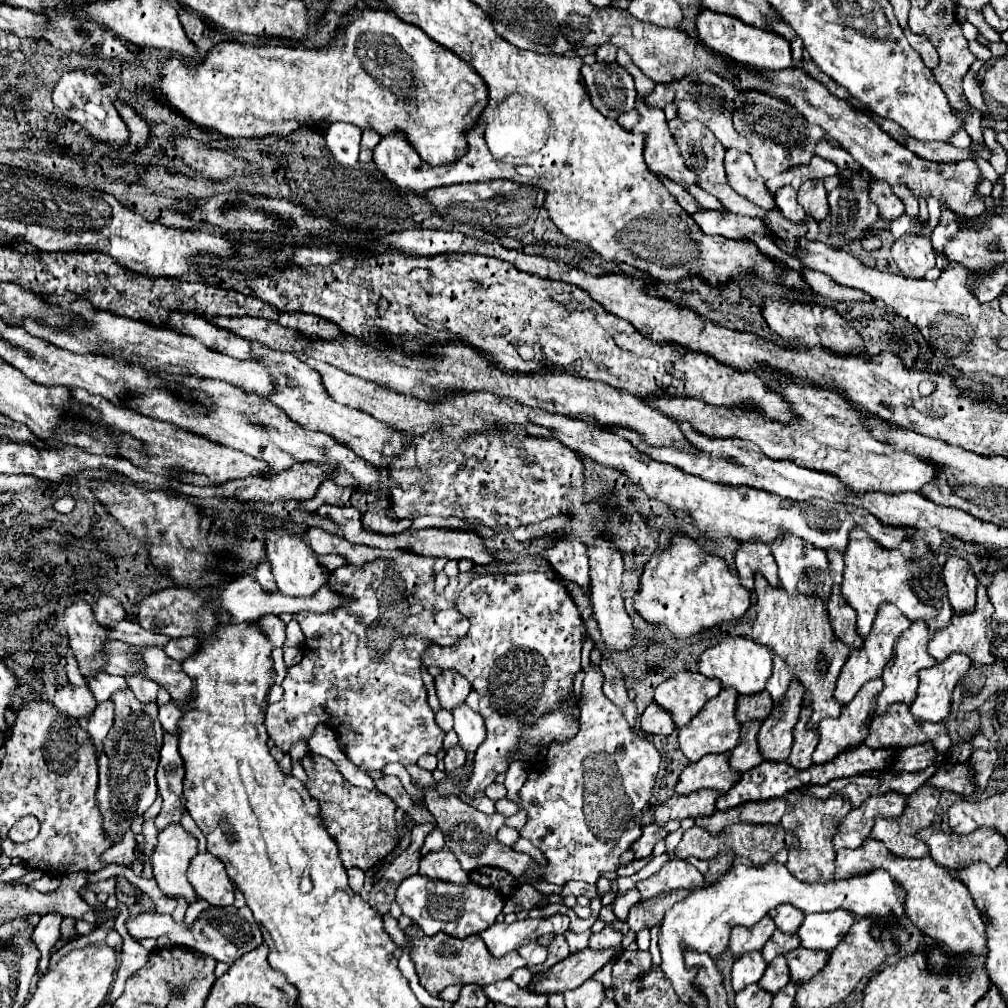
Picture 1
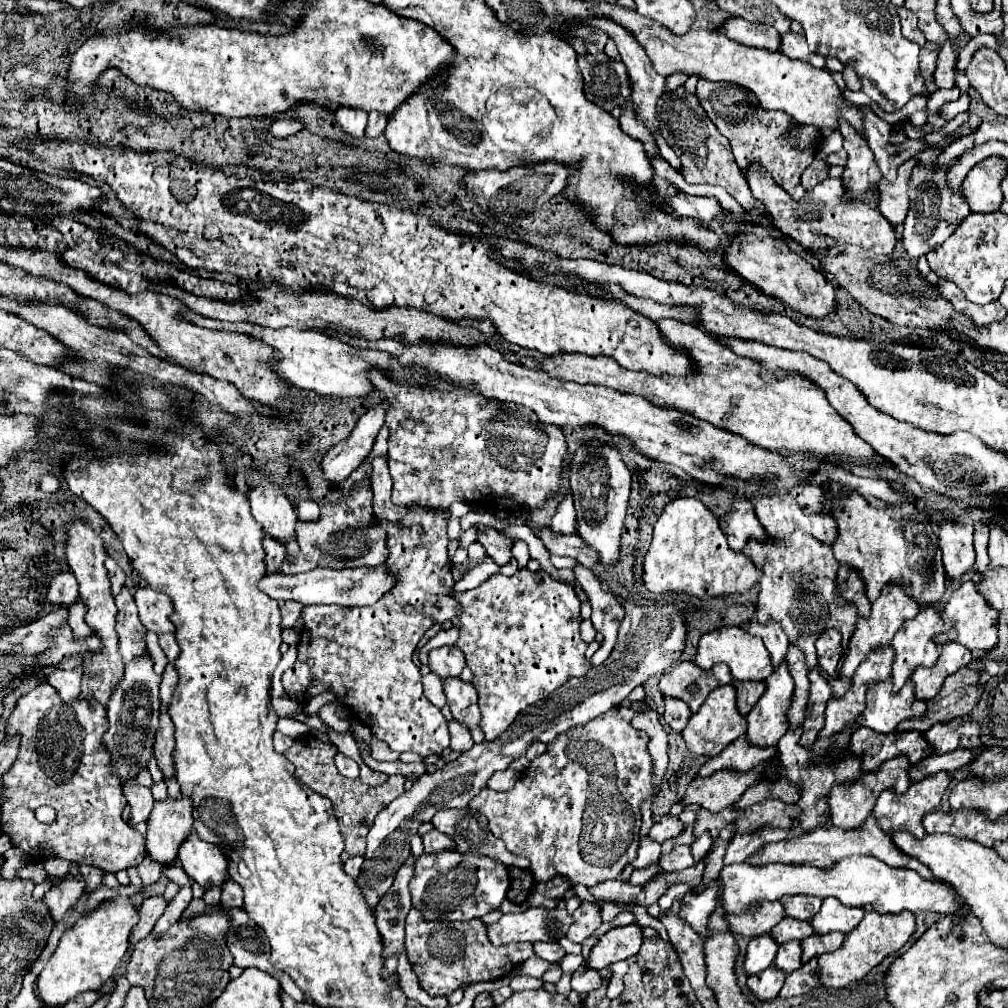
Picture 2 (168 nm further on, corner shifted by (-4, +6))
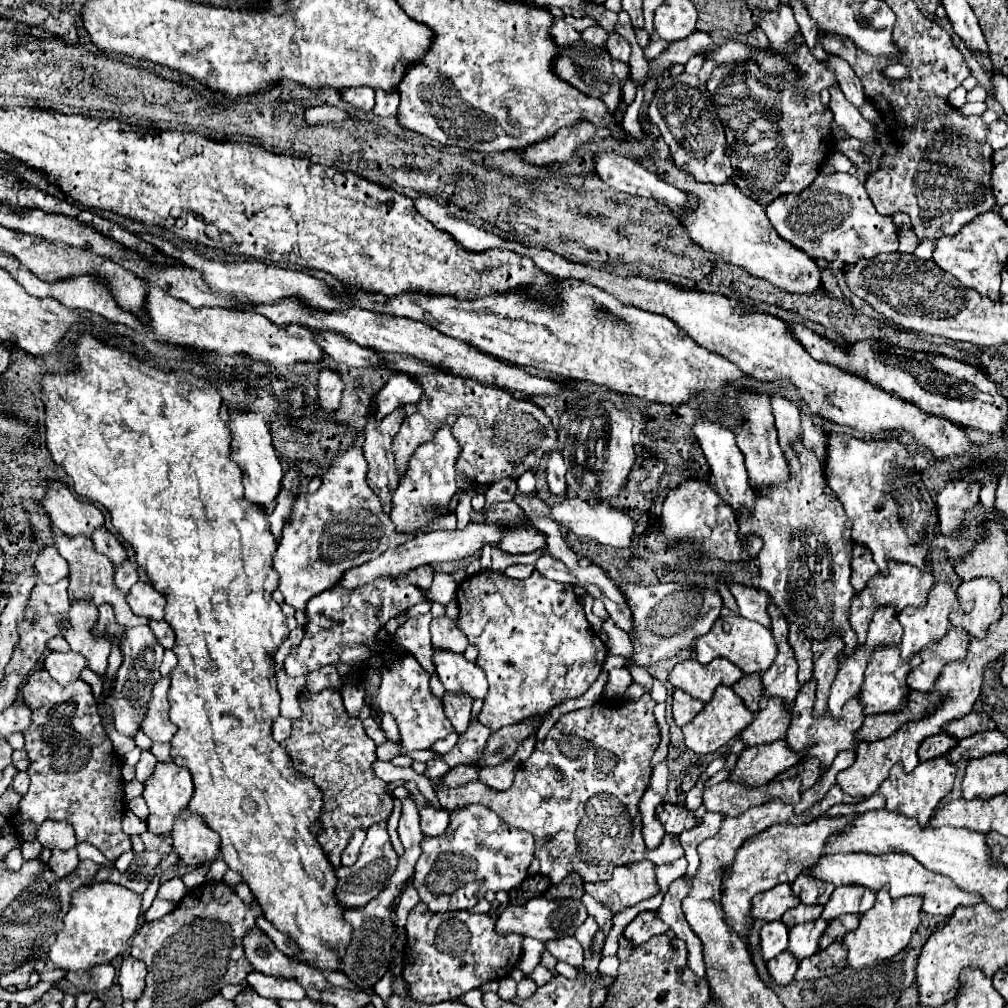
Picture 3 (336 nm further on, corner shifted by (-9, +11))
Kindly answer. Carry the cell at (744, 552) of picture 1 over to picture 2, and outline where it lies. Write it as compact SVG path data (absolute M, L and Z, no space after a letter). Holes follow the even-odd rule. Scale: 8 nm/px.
M736 499L732 503L732 513L728 513L722 519L722 529L728 537L728 545L734 551L742 551L744 543L748 543L750 539L756 539L756 541L768 539L768 535L764 533L764 527L756 519L752 503L744 499Z

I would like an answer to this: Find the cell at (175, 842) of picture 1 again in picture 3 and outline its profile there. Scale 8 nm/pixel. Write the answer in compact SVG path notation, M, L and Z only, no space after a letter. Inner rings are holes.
M157 762L151 778L147 778L143 786L143 798L149 808L149 832L169 834L175 816L187 808L193 796L189 770L173 762Z

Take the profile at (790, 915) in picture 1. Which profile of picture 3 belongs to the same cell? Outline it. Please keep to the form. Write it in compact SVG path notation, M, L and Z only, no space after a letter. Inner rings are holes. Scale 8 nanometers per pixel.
M801 873L791 888L805 904L827 904L831 892L835 890L833 884L821 884L821 880L813 878L809 873Z

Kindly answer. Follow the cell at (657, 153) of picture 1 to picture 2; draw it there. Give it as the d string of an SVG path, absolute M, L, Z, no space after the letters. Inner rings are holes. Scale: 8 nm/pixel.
M586 19L586 25L602 29L604 33L608 33L608 35L614 39L614 43L616 43L616 47L618 47L618 51L620 51L620 55L622 55L622 61L624 61L624 65L626 65L626 69L628 69L630 81L632 81L632 107L634 107L636 119L638 119L640 123L644 123L650 133L658 133L656 103L658 103L658 99L664 95L665 78L658 75L658 73L652 69L652 61L648 61L648 55L644 53L644 49L640 49L638 41L636 41L624 27L620 27L618 23L610 21L610 19Z

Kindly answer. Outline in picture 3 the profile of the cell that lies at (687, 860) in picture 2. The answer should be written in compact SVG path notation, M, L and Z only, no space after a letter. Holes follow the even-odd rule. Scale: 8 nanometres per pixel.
M645 692L635 702L609 702L609 698L605 698L597 700L591 708L581 708L561 716L545 740L535 742L533 754L519 766L509 790L491 790L479 780L459 788L447 788L443 786L443 778L431 780L433 790L439 798L439 804L447 810L467 804L481 804L493 810L507 826L531 832L535 836L535 858L541 864L539 872L545 874L553 884L561 882L571 872L577 872L585 882L605 882L609 880L613 868L641 860L651 860L653 864L671 864L683 856L679 838L667 834L657 850L649 850L645 848L641 834L639 800L649 784L651 756L659 746L659 730L653 718L655 704L657 702Z

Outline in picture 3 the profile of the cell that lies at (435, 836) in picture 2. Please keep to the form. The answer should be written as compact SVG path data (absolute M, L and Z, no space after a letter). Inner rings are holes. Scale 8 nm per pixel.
M419 808L419 822L421 822L421 830L425 836L439 836L445 832L447 824L449 824L449 812L445 808Z

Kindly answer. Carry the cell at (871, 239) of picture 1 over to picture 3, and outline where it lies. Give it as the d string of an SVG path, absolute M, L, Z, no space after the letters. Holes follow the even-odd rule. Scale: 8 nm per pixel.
M819 174L817 180L813 180L813 184L807 188L807 200L799 200L795 194L785 194L779 196L777 200L773 200L771 204L767 204L767 216L773 224L773 228L785 238L789 240L793 246L801 248L803 252L807 252L813 260L827 260L827 262L835 262L841 260L845 264L855 264L861 258L873 258L879 256L883 252L897 252L897 228L893 224L891 216L881 216L873 202L867 196L865 186L851 174Z

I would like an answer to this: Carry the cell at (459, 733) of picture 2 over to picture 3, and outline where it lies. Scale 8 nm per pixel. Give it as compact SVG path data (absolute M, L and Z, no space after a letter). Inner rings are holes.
M445 692L443 698L443 710L445 710L445 716L451 720L453 728L457 734L463 734L469 726L469 720L471 720L471 704L473 704L473 698L471 696L465 696L463 692L461 694L455 694L455 692Z

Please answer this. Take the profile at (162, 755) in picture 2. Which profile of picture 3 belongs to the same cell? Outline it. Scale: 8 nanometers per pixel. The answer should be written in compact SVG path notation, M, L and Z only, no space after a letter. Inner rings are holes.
M163 676L151 690L151 700L147 704L147 714L141 722L143 732L155 742L171 742L177 732L177 726L169 720L169 704L167 704L169 678Z

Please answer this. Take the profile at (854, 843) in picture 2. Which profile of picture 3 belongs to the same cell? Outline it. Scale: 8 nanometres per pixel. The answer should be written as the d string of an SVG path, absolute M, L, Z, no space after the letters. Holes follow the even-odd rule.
M821 816L809 824L773 824L765 832L759 832L757 836L751 836L745 840L745 844L737 850L735 860L731 866L727 866L727 872L723 874L723 892L721 892L721 906L723 916L727 924L737 932L737 936L747 938L753 926L753 918L749 916L751 900L755 894L765 892L773 888L775 884L787 882L791 884L795 876L799 876L805 868L811 868L821 858L821 850L825 846L825 840L831 834L841 832L855 816L841 816L841 818L827 818Z

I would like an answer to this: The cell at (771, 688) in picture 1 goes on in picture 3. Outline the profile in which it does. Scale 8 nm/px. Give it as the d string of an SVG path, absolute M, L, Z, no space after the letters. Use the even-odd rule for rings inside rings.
M727 580L727 586L737 600L741 616L745 616L747 620L755 620L755 622L759 622L767 628L771 626L769 624L769 614L767 614L769 596L765 596L765 592L753 588L753 586L743 586L743 584L731 582L731 580Z

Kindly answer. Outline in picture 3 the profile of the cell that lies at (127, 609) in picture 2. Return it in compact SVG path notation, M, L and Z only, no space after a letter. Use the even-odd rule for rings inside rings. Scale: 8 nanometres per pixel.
M125 560L121 566L115 566L115 584L117 588L127 594L129 588L139 580L139 572L137 572L137 564L131 560Z

